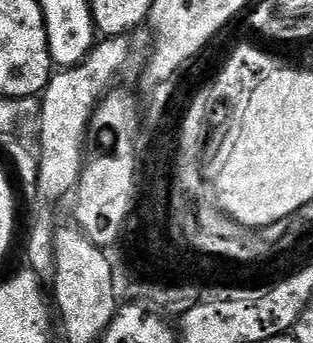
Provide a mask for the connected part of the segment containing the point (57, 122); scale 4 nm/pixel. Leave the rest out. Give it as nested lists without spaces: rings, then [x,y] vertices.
[[[127,37],[99,41],[79,66],[57,71],[48,81],[40,98],[40,148],[38,147],[39,182],[34,199],[38,208],[36,222],[28,240],[27,264],[38,280],[50,282],[56,272],[54,206],[80,183],[86,159],[87,132],[96,105],[115,85],[114,80],[132,62],[132,46]]]

